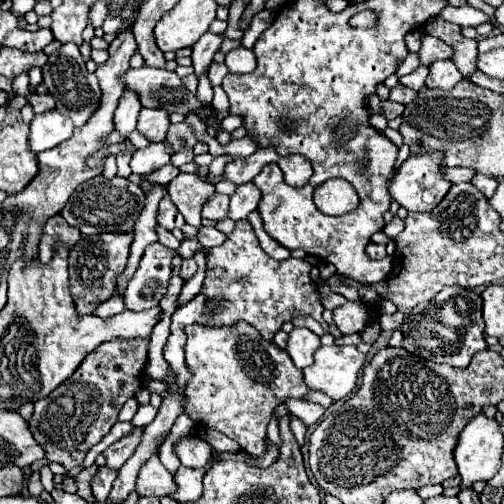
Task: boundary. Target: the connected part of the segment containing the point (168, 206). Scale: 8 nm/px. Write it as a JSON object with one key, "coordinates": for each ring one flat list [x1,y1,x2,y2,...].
{"coordinates":[[165,194,159,202,159,212,157,212,157,222,167,228,167,230,173,230,173,228,181,228,185,224,181,212,177,210,177,206,171,202,169,194]]}

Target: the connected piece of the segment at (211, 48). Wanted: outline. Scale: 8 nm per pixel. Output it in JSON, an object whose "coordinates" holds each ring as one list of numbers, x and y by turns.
{"coordinates":[[207,32,195,46,193,46,193,66,195,66,195,74,199,76,203,70,209,68,209,64,213,62,213,56,215,52,219,50,221,42,225,40,223,34,213,34,213,32]]}

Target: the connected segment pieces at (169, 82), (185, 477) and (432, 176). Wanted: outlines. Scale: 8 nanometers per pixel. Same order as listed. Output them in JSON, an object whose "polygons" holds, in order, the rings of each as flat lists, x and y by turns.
{"polygons":[[[141,66,141,68,129,68,129,72,123,76,125,86,131,86,133,90,139,90,139,98,145,108,163,108,167,112,179,112,179,114,195,114,205,126,221,128,223,118,229,114,227,110,217,110,213,104,203,104,199,102,197,94,189,92,181,78,175,72,169,72,165,68,151,68,151,66]],[[213,454,213,458,203,466,203,468,197,468,197,470,193,470,193,468,185,468,185,466,181,466,179,470,177,470,177,476,175,476,175,484,177,484,177,490,175,490,175,494,169,494,169,498,173,498,173,500,177,500,177,502,191,502,191,500,197,500,199,498,199,482,203,480,203,476,205,476,205,472,217,462,219,458,217,458,217,454]],[[439,152,409,156,391,178,391,198,409,212,433,210,451,188,451,182,441,174,439,158]]]}

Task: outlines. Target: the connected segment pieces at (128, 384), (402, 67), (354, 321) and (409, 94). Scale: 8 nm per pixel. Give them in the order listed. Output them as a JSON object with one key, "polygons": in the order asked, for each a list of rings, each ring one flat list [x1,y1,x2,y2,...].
{"polygons":[[[115,338,111,342,99,344,93,352,85,356,81,366,75,370,75,374,71,374,71,378,67,378,67,382,59,384,49,396,35,402,33,416,27,420,27,424,33,438,43,446,45,458,49,462,57,462,65,466,69,472,75,472,81,468,85,454,91,450,91,446,99,444,105,434,109,434,109,430,117,422,117,414,123,408,123,404,129,398,133,398,135,390,143,384,143,366,147,362,147,354,149,354,149,338,147,342,143,342,143,338,137,338,137,340]],[[409,54,409,56,399,64,399,68,397,68,397,76,405,76,405,74,413,72,417,66,419,66,419,58,417,58,417,54]],[[347,302,345,306,333,310,333,322,341,330,341,334,355,334,365,324,369,324,373,318,373,312,365,308,365,304]],[[397,84,397,86,391,90,391,94,389,94,387,100,391,100,391,102,399,102,399,104,407,104,407,102,411,102,411,98,415,98,415,94,417,94,415,90]]]}

